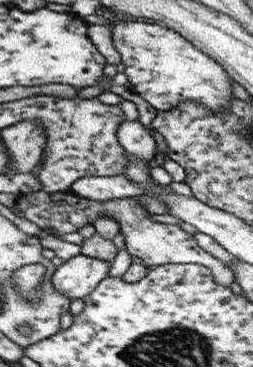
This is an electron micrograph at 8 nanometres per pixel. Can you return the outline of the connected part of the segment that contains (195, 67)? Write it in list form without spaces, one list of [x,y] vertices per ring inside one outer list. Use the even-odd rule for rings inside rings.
[[[133,20],[111,24],[112,45],[124,64],[127,87],[158,110],[172,110],[184,100],[202,104],[210,112],[224,114],[230,106],[232,79],[224,68],[202,51],[194,48],[182,35],[158,22]]]

